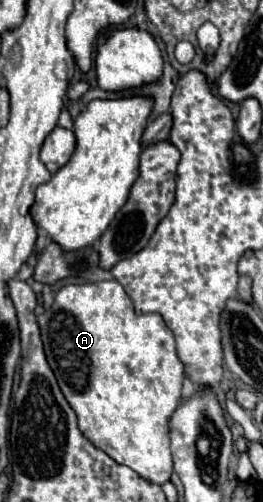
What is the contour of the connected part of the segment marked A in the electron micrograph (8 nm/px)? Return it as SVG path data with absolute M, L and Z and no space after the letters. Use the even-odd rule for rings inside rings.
M109 279L101 283L61 287L53 305L45 309L37 321L41 327L47 361L57 375L65 399L77 413L81 433L99 449L107 451L107 455L111 455L117 463L125 463L141 477L157 485L169 481L173 461L167 439L167 419L181 401L185 367L177 357L175 337L163 317L159 313L135 313L133 301L125 289L115 279Z

